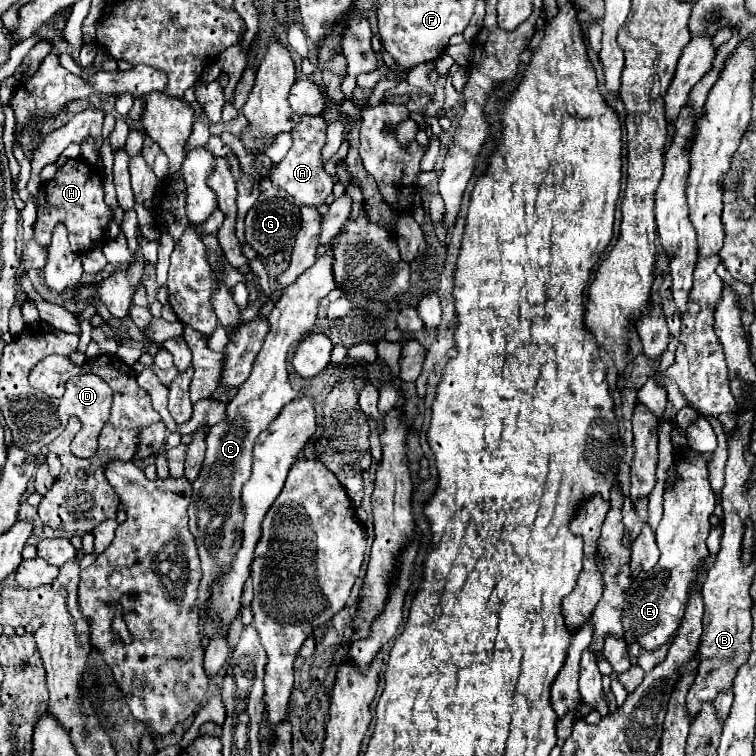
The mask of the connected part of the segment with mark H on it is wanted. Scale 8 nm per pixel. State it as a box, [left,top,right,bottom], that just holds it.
[35,159,111,254]

